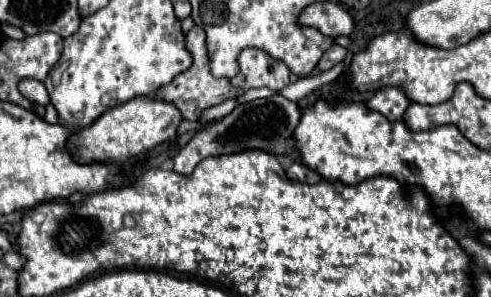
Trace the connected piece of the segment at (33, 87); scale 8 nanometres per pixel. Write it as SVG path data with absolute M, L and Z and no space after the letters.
M23 78L23 80L19 82L19 92L21 92L25 98L33 100L35 104L41 104L41 106L47 106L47 104L49 104L49 94L47 94L43 82L39 82L39 80L35 80L35 78Z

